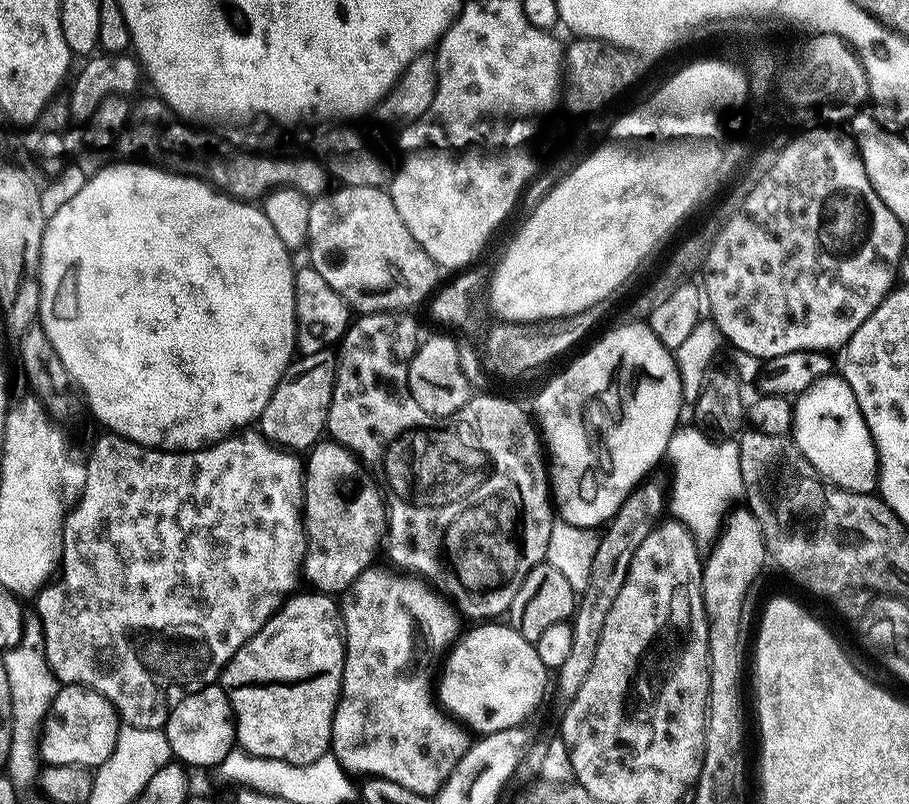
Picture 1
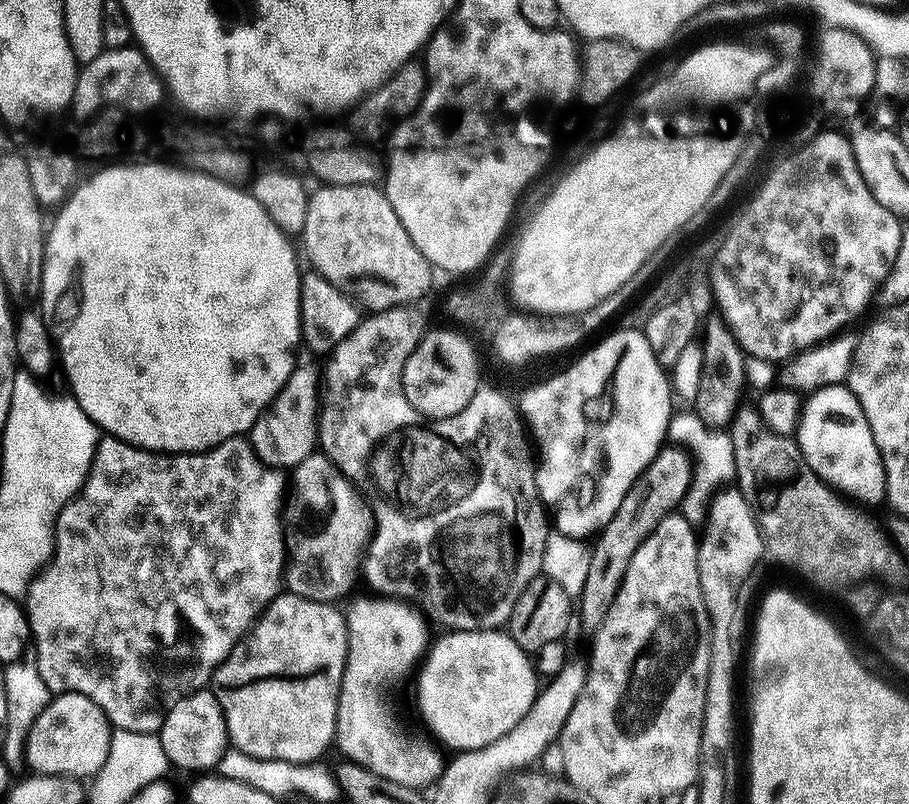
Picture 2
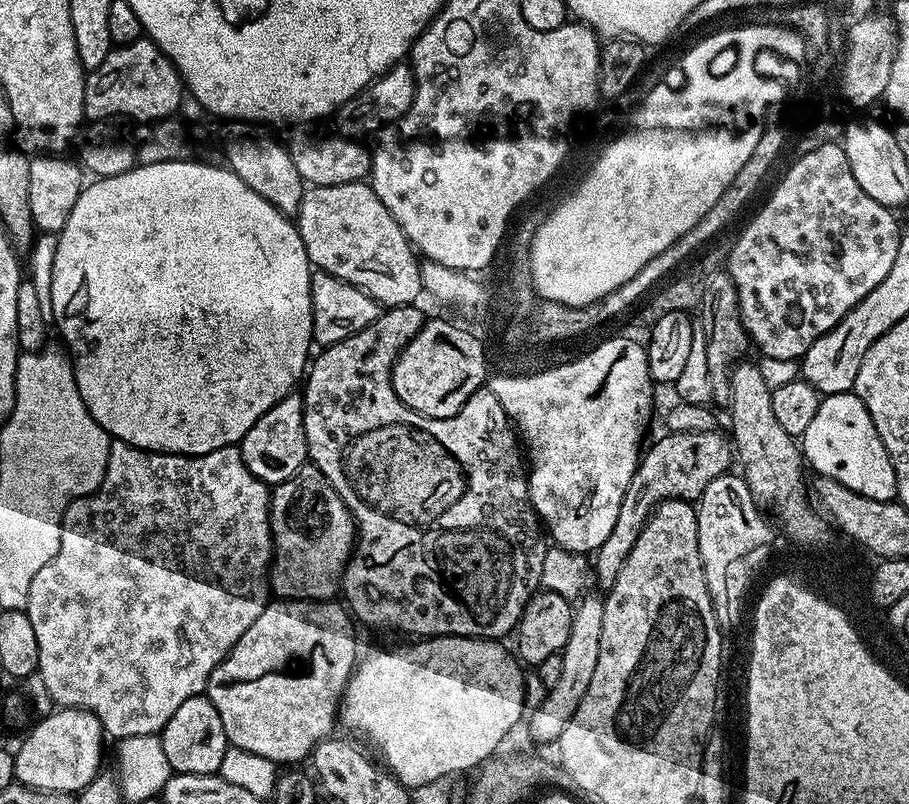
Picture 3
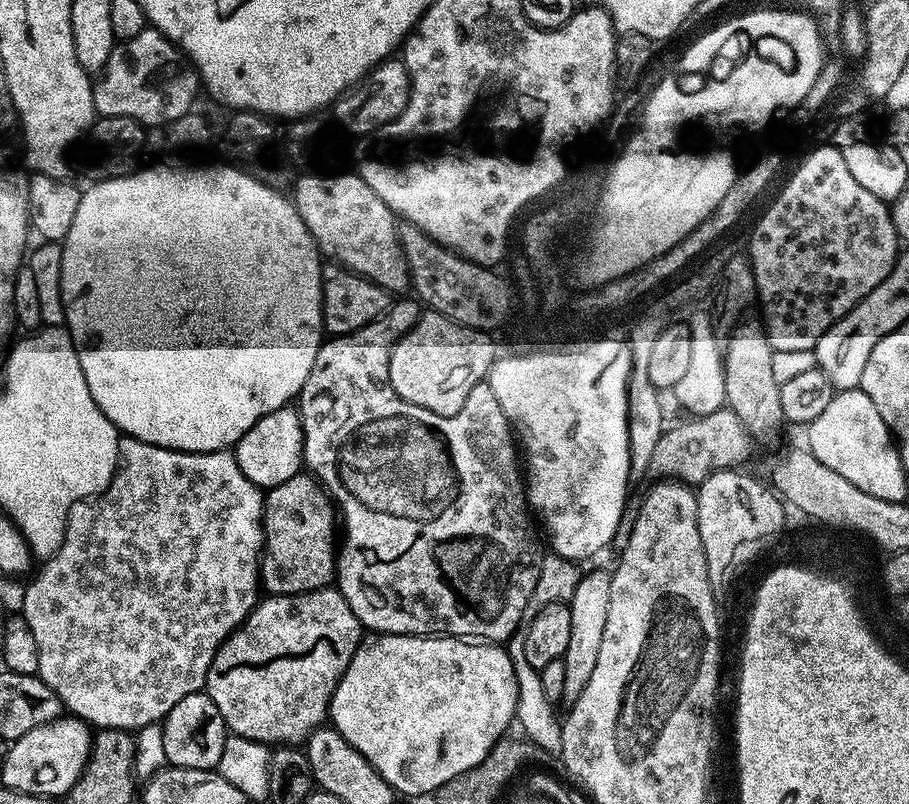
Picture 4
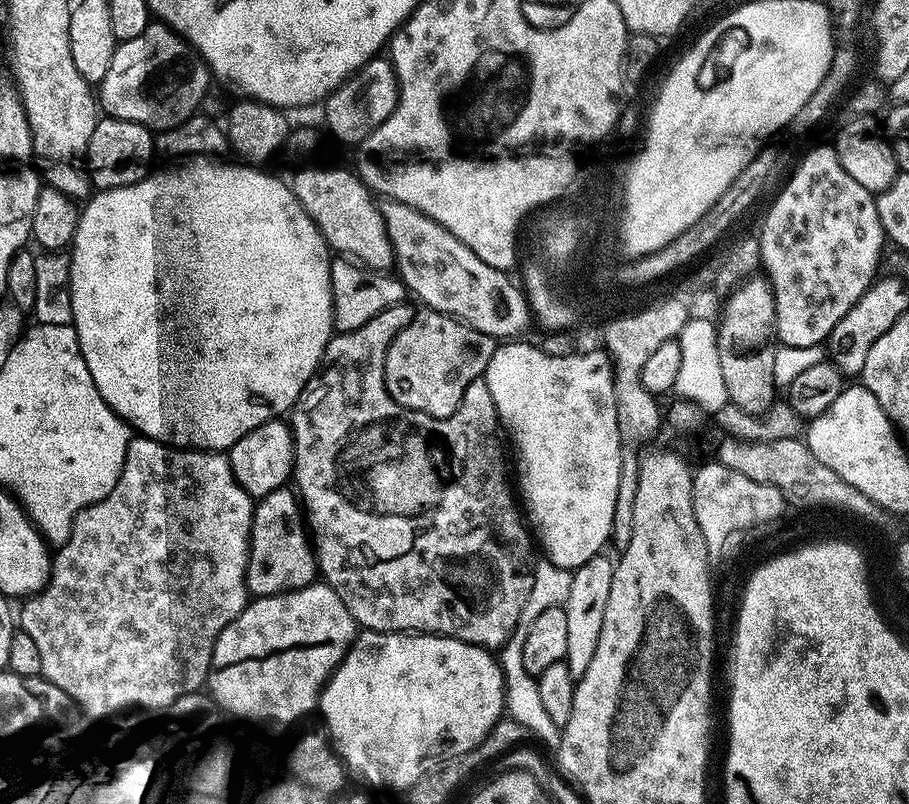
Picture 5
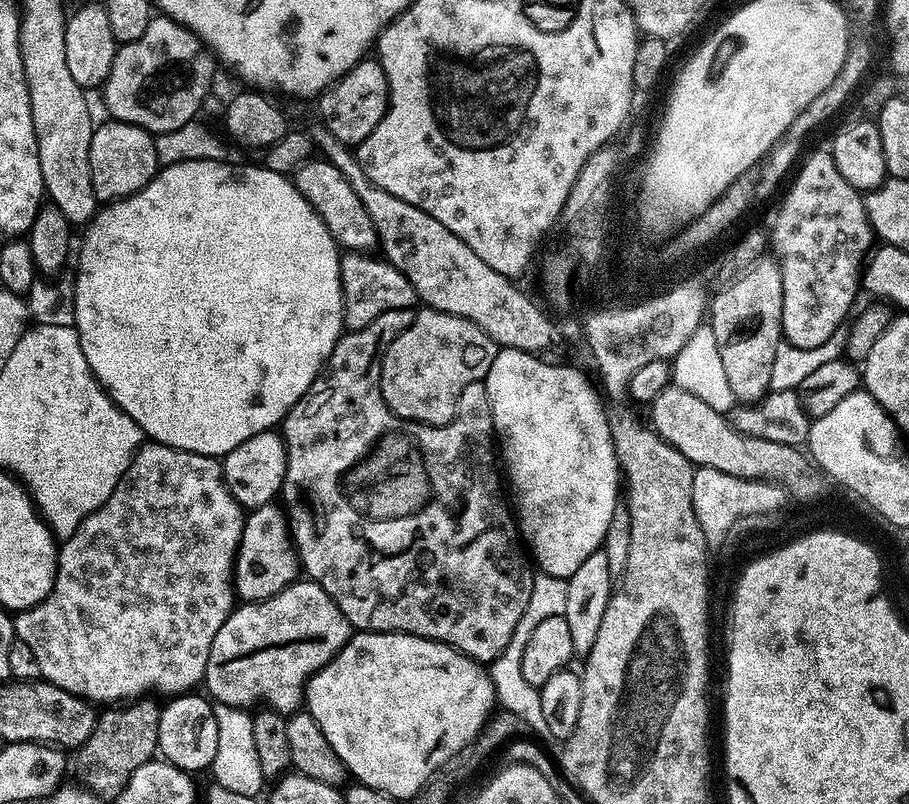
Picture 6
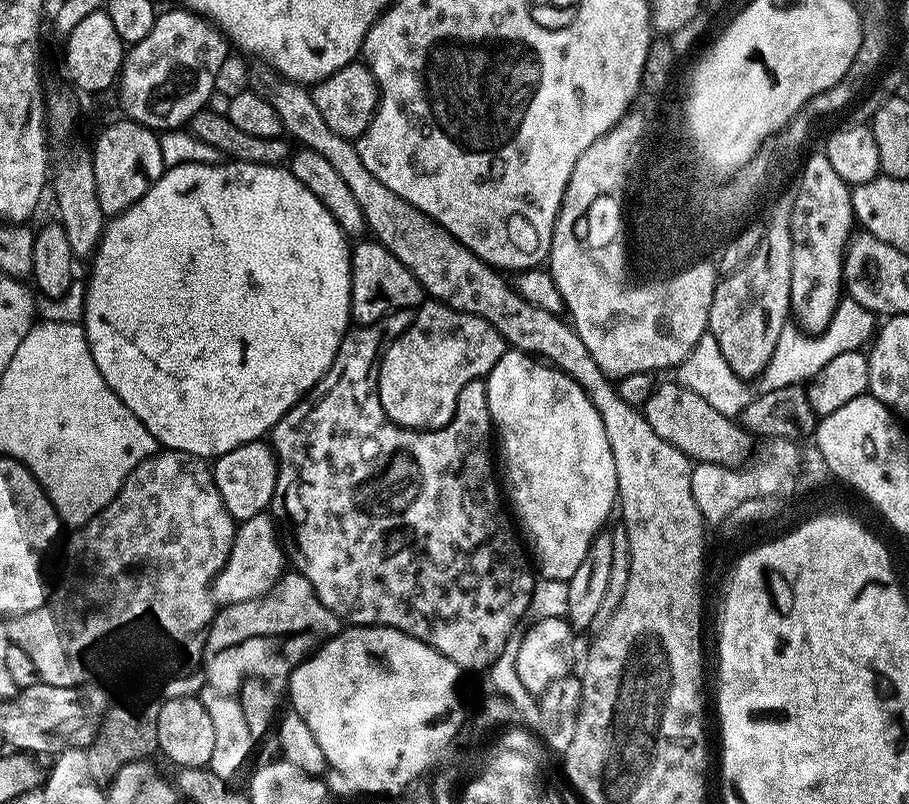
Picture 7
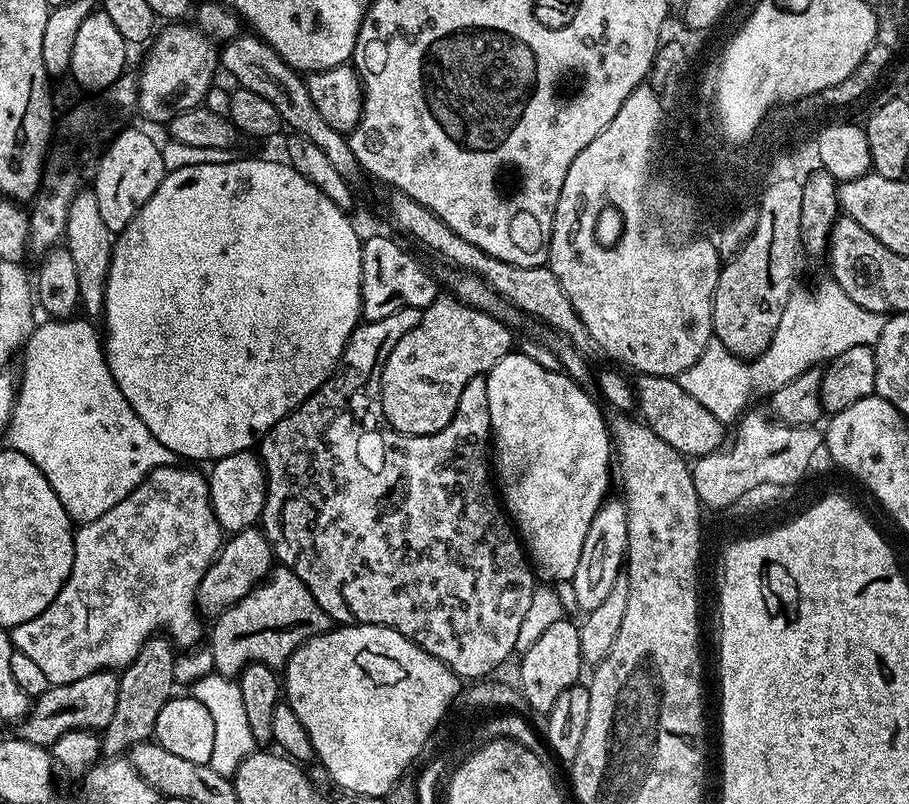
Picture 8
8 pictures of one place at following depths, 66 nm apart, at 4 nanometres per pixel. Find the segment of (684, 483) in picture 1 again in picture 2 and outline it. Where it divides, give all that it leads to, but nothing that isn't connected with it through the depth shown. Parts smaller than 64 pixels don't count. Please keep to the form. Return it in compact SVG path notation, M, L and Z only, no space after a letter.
M695 411L673 413L668 423L669 439L681 442L685 447L692 449L694 455L694 477L692 484L680 505L683 515L693 523L701 523L707 515L707 507L715 492L735 477L736 459L733 456L731 435L724 430L713 430L707 426Z

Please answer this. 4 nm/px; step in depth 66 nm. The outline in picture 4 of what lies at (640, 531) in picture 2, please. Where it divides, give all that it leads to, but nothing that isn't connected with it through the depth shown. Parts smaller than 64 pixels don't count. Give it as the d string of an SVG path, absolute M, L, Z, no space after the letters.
M726 406L716 410L710 415L689 419L690 422L684 422L678 426L667 427L661 434L648 466L648 472L656 474L658 478L677 478L681 483L689 486L698 486L712 472L727 471L737 467L750 454L752 446L751 437L745 431L737 416Z

